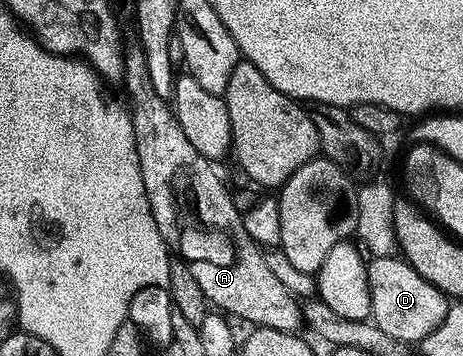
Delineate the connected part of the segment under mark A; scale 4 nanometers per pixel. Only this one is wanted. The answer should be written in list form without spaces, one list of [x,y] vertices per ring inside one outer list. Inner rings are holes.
[[[137,33],[123,35],[121,50],[122,80],[129,100],[137,159],[161,238],[171,251],[178,252],[179,259],[188,263],[196,284],[215,309],[246,317],[255,327],[297,331],[302,324],[297,299],[278,282],[266,265],[261,247],[248,236],[242,213],[214,170],[215,165],[192,147],[167,99],[156,95]]]

